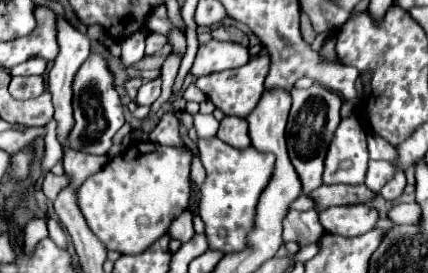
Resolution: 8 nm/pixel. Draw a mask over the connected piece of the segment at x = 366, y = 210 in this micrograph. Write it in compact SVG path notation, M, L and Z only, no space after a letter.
M336 205L318 211L322 229L334 235L354 237L370 231L378 219L378 211L368 205Z

